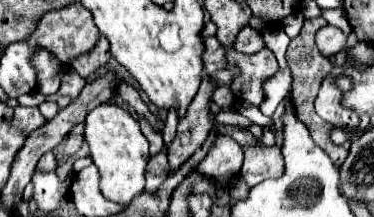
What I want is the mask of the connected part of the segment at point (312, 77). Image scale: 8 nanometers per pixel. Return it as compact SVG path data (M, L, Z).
M319 16L319 18L309 18L309 20L305 20L299 38L293 38L293 40L291 40L291 44L289 44L285 56L287 56L287 64L289 64L291 72L293 72L293 106L295 106L295 114L299 116L299 120L301 120L303 124L307 124L307 128L309 128L309 132L311 132L311 138L315 140L315 144L319 144L319 148L323 148L323 150L327 152L327 156L331 156L331 162L333 162L335 166L341 166L343 160L347 158L347 150L345 150L343 146L335 146L335 144L329 140L329 132L333 130L333 126L327 124L327 122L323 122L323 120L315 114L315 108L313 108L317 90L319 90L323 78L325 78L325 76L331 72L331 68L333 68L331 62L329 62L329 58L325 58L325 56L319 52L317 44L315 44L315 32L317 32L321 26L325 26L325 24L327 24L327 22L325 22L321 16Z

